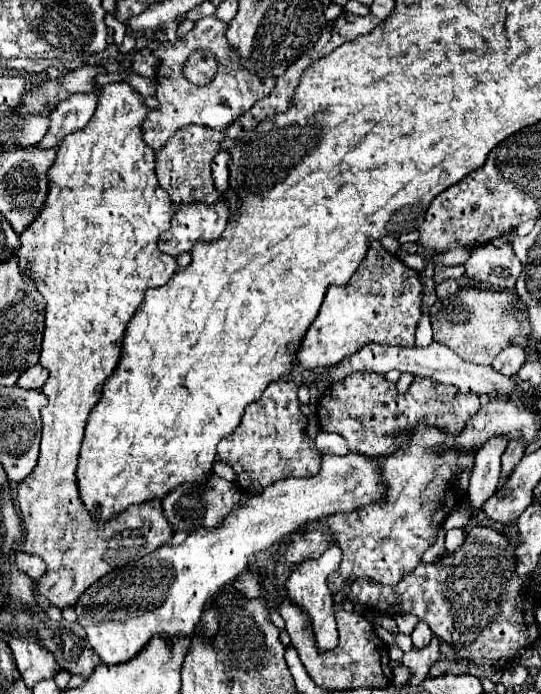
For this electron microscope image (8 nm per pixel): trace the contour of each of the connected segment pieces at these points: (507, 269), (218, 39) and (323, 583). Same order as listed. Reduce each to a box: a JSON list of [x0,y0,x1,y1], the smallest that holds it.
[[465,243,521,289],[141,17,275,151],[287,545,341,653]]

